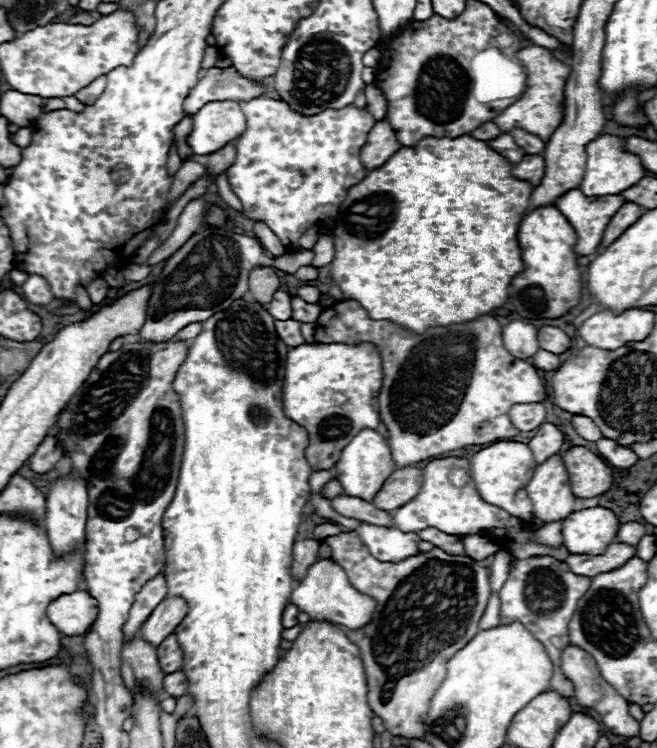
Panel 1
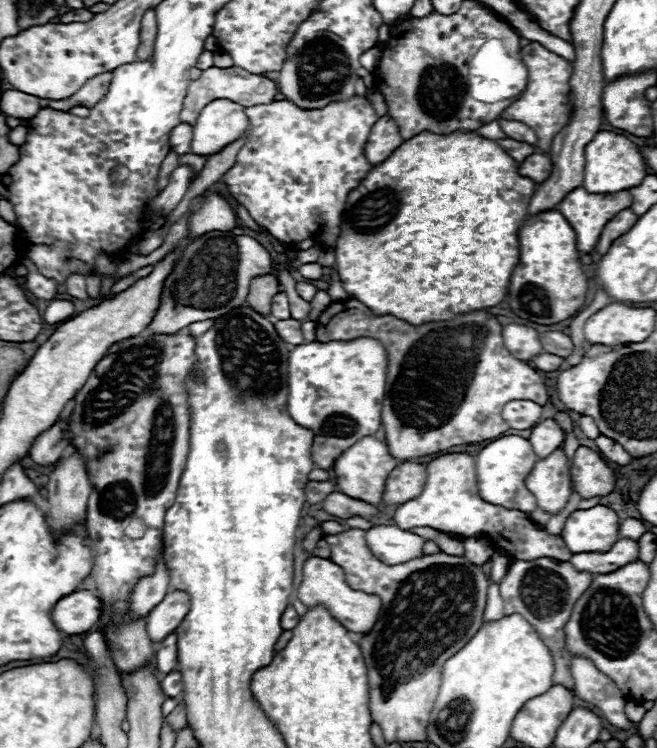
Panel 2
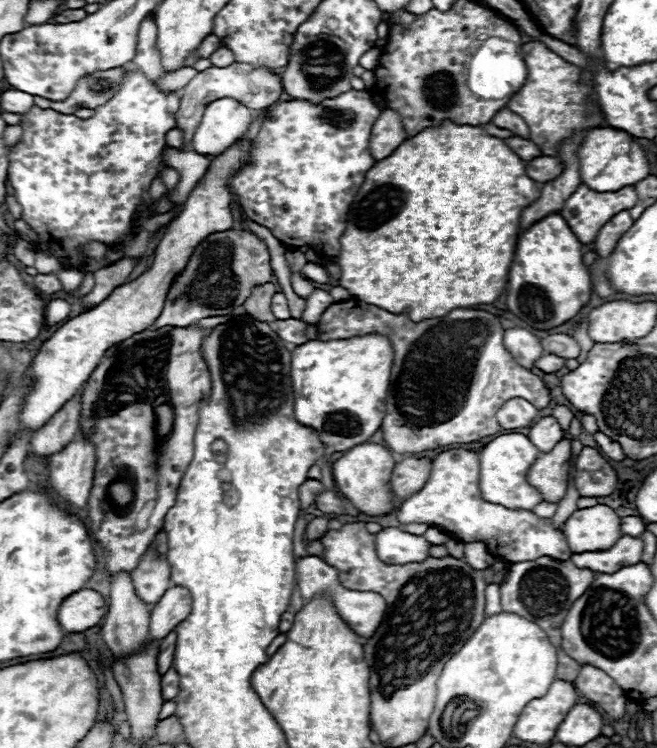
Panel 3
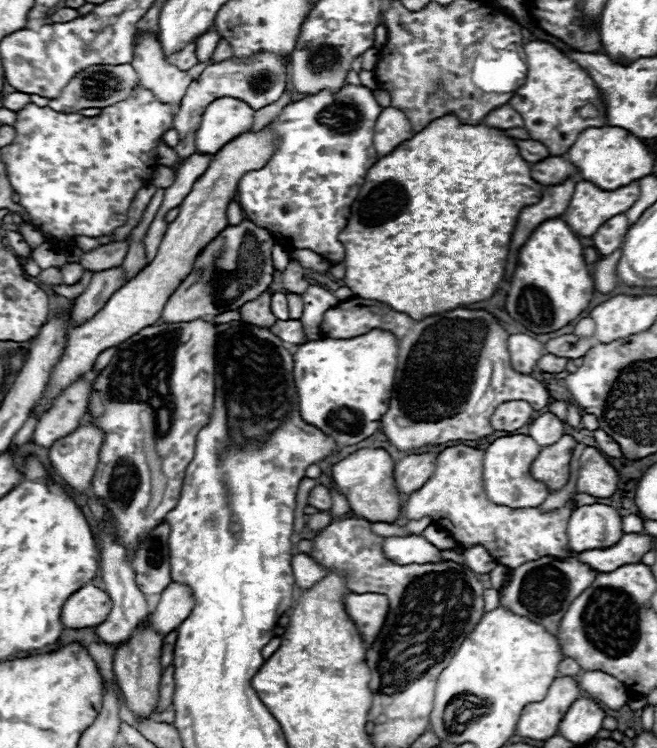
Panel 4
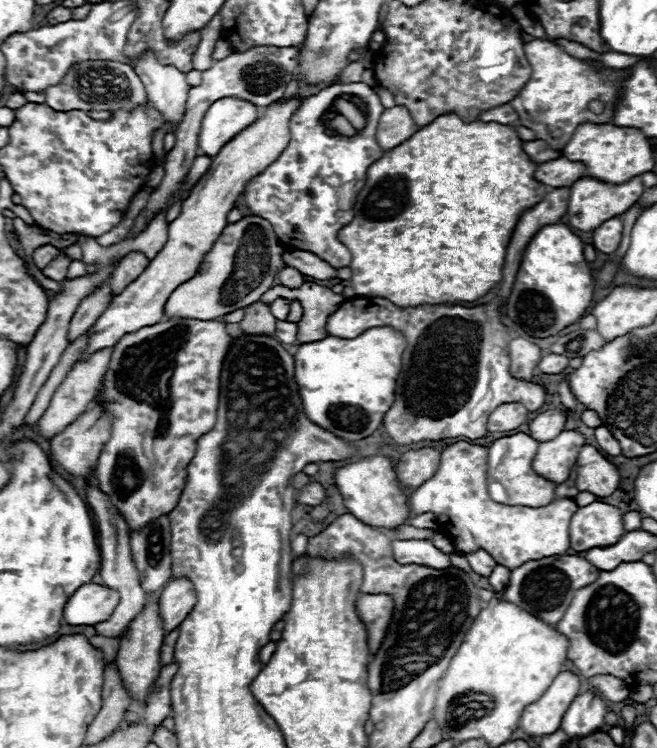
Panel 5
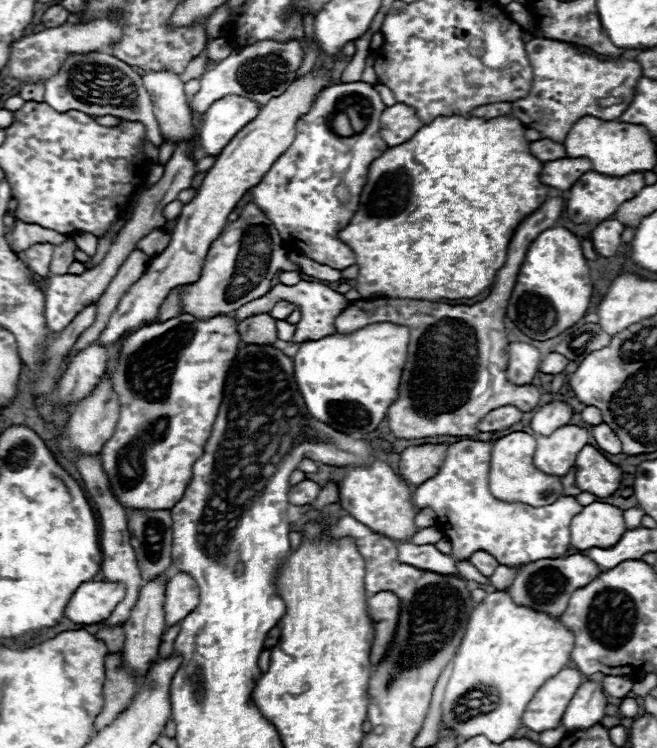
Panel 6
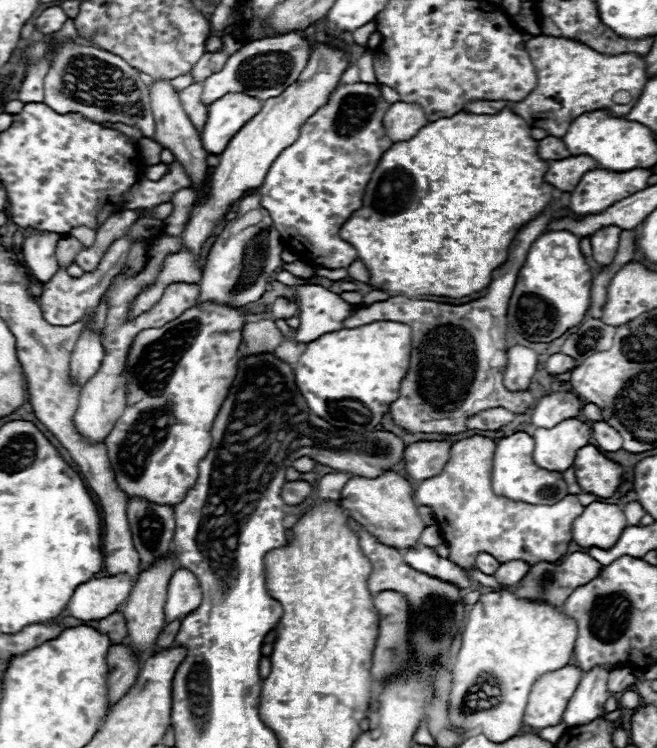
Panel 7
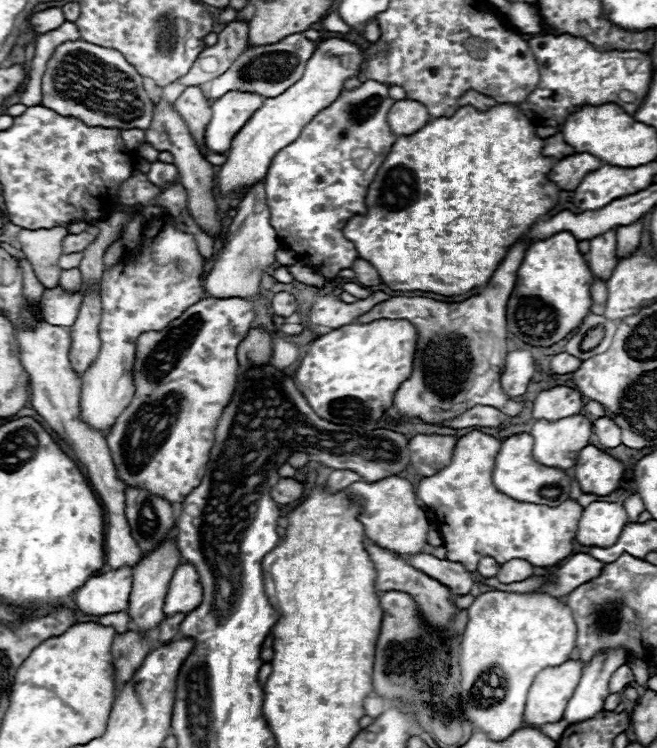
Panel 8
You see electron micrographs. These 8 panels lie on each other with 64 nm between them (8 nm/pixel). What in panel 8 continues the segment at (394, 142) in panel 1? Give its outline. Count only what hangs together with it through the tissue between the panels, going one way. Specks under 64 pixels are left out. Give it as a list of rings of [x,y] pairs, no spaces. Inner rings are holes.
[[[398,100],[388,112],[390,130],[396,136],[412,134],[430,122],[430,114],[422,102],[416,100]]]

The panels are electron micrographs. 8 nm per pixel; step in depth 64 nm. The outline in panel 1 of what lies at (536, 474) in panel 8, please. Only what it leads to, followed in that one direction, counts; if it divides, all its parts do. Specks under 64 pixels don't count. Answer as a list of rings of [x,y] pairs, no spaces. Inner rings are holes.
[[[500,440],[492,442],[484,450],[476,452],[472,456],[472,478],[476,484],[478,494],[494,506],[500,506],[502,510],[510,512],[512,516],[518,516],[526,522],[532,520],[532,500],[528,498],[526,484],[534,474],[534,456],[530,452],[530,446],[516,440]]]

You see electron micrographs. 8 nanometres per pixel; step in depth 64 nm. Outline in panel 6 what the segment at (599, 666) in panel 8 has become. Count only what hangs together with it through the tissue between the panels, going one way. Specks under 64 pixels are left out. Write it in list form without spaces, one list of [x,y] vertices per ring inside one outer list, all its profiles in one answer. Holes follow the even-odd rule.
[[[588,678],[580,684],[578,692],[572,696],[564,716],[562,726],[568,730],[584,730],[604,718],[606,710],[606,694],[600,678]]]

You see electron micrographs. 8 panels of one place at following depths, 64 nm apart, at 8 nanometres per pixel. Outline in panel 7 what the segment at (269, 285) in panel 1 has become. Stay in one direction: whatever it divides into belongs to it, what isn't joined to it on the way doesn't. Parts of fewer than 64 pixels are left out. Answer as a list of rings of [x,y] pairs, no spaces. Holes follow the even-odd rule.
[[[272,320],[246,322],[238,352],[242,358],[262,352],[274,352],[280,342],[282,342],[282,334]]]

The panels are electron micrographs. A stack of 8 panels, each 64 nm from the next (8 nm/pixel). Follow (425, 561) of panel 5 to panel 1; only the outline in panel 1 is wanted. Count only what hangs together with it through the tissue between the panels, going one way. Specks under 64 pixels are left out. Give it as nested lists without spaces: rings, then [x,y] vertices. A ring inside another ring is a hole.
[[[362,524],[356,532],[376,560],[398,562],[420,554],[420,538],[414,532],[402,532],[398,528],[378,528],[374,524]]]

